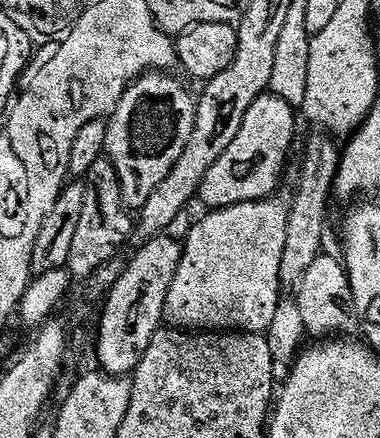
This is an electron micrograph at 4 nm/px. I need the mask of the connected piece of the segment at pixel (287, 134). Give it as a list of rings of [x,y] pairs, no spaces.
[[[264,94],[256,98],[245,114],[241,130],[237,130],[237,138],[229,142],[229,150],[213,162],[207,173],[211,176],[265,176],[265,194],[259,194],[259,200],[276,195],[280,191],[279,179],[283,176],[291,143],[295,140],[295,112],[292,104],[280,96]]]

